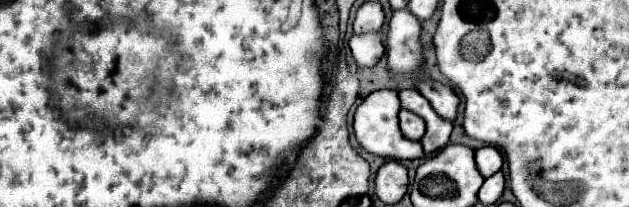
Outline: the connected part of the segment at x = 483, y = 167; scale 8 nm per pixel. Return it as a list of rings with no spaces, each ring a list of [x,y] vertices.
[[[481,147],[475,151],[475,161],[477,161],[477,167],[481,171],[481,175],[487,179],[491,177],[493,173],[497,173],[503,165],[503,157],[501,153],[495,149],[495,147]]]

